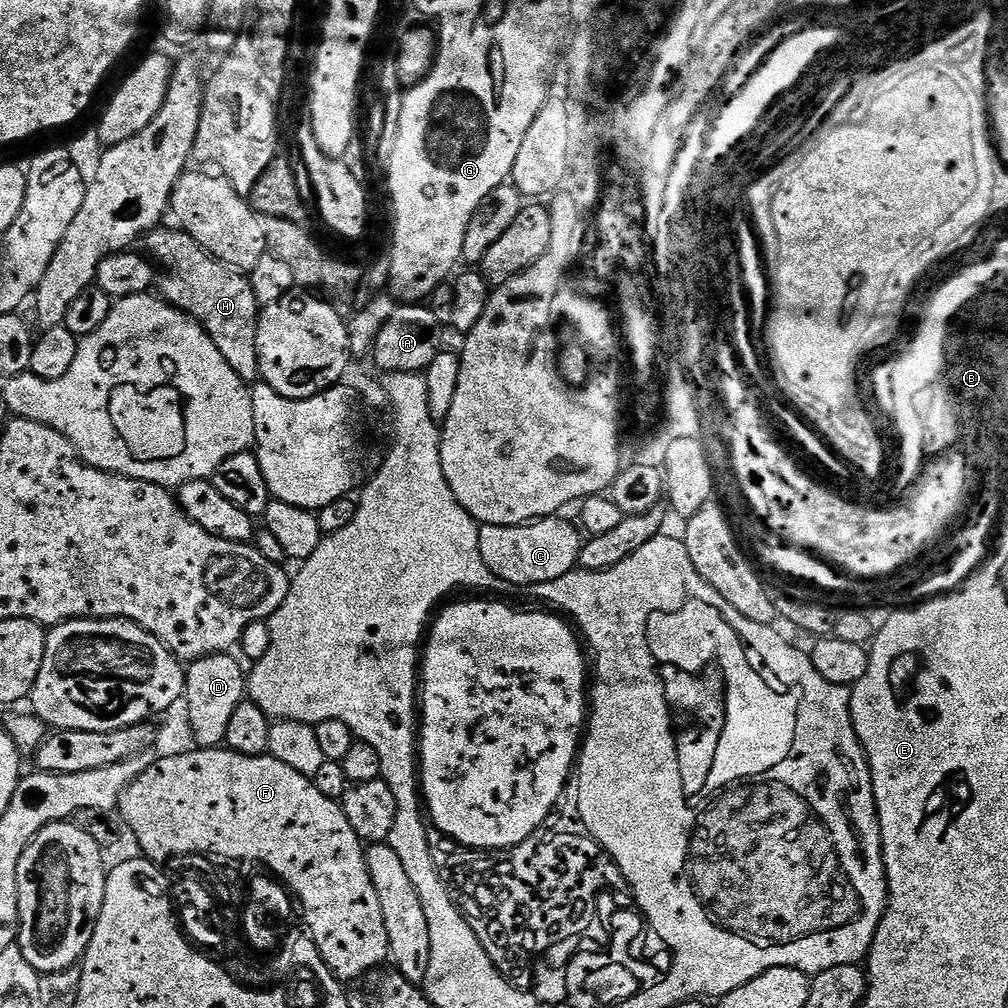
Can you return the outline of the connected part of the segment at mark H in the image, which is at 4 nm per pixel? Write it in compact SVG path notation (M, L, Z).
M176 226L164 227L157 227L146 237L151 259L163 271L164 268L168 271L162 276L163 299L183 308L199 320L212 335L212 340L224 351L224 357L235 372L246 382L251 381L251 376L255 377L258 372L256 339L262 311L260 299L252 289L251 279L243 271L211 256L189 232Z

